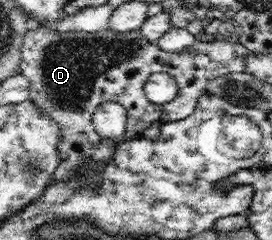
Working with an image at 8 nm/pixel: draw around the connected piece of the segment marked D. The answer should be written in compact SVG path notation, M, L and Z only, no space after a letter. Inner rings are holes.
M31 25L28 29L28 32L25 33L23 44L21 46L20 73L30 80L30 99L37 105L37 108L41 112L44 112L47 116L51 116L51 119L53 119L55 123L59 124L59 129L61 129L61 158L59 158L58 167L53 173L50 183L55 183L58 181L73 181L75 176L77 176L77 172L81 170L82 159L91 159L91 161L94 163L94 168L103 168L105 164L112 162L116 148L116 146L114 146L114 142L111 140L102 140L92 126L93 114L95 114L95 110L97 110L97 107L100 104L103 104L105 101L117 101L119 104L123 105L128 112L128 122L127 128L125 130L125 137L127 137L127 141L139 139L141 136L143 136L144 131L155 122L162 123L164 120L177 121L178 119L184 120L185 118L188 118L190 114L193 114L193 111L197 106L197 100L199 100L199 96L201 96L201 94L205 94L207 83L212 78L217 78L218 76L223 76L227 73L240 73L245 71L245 60L247 60L247 56L249 56L249 54L251 54L251 51L239 43L236 38L225 39L218 36L212 42L202 42L195 40L195 42L189 46L189 48L181 50L181 52L178 53L171 53L161 49L157 42L147 40L142 35L140 29L132 30L131 32L120 33L107 27L105 30L92 33L83 31L67 31L57 33L57 31L49 29L49 27L43 27L43 25ZM153 72L167 72L167 74L170 74L178 83L178 95L172 101L165 103L163 106L160 104L151 103L147 97L145 97L145 92L143 91L143 85L145 84L147 78L153 74Z

